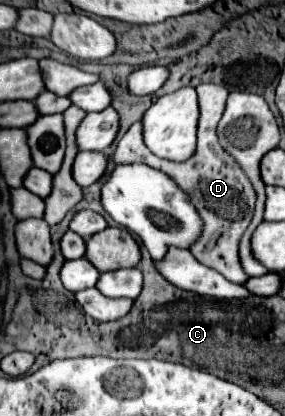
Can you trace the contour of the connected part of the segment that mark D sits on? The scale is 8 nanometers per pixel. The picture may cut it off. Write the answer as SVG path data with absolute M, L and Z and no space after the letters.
M199 84L197 88L199 94L199 142L193 158L185 162L171 162L157 158L143 146L143 138L139 136L139 126L133 124L117 142L117 148L111 156L115 164L123 162L139 162L147 164L163 174L167 174L175 184L189 196L191 204L199 212L203 220L201 236L195 240L195 244L189 248L191 254L205 266L215 268L219 274L223 274L227 280L235 284L243 284L249 276L241 270L239 264L239 254L237 254L237 244L243 234L243 230L249 226L253 218L253 206L255 206L255 192L251 184L247 182L247 176L239 166L235 166L235 160L221 150L217 138L215 138L215 126L219 122L219 114L223 112L223 100L227 100L229 90L225 86L217 84Z

